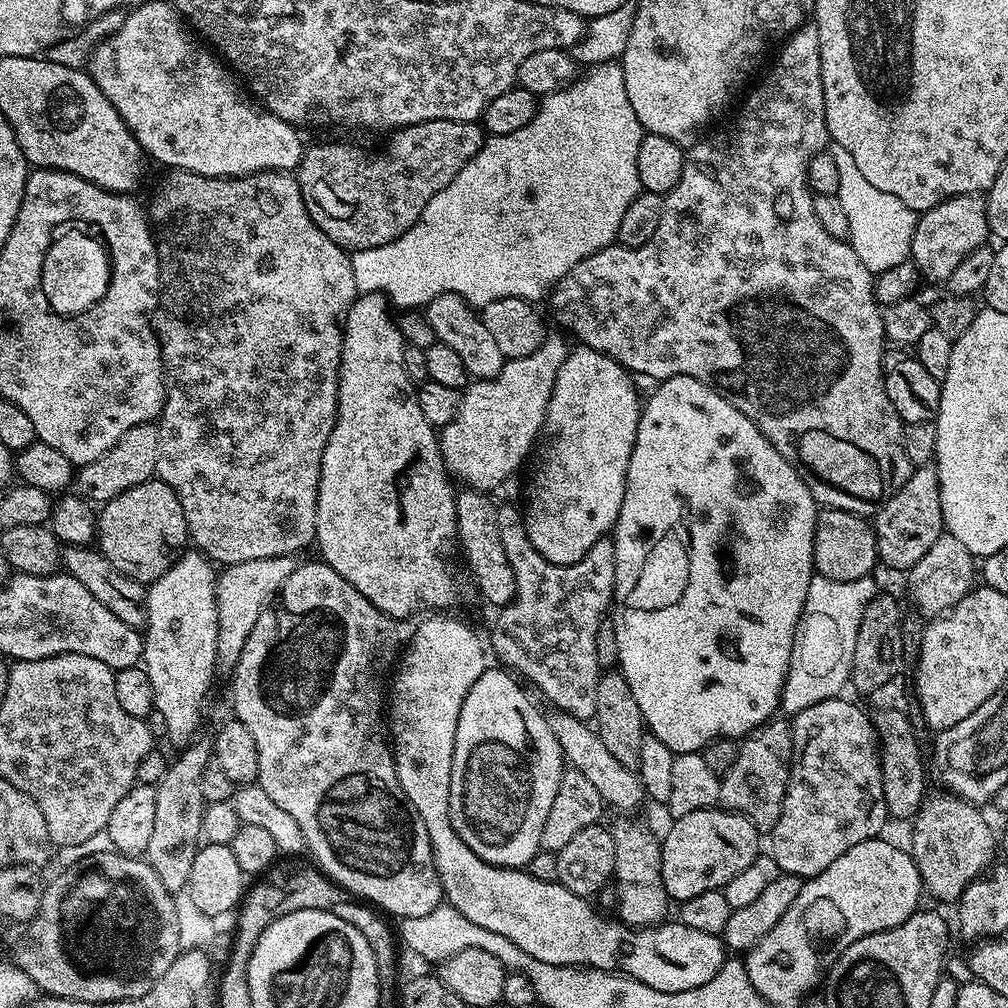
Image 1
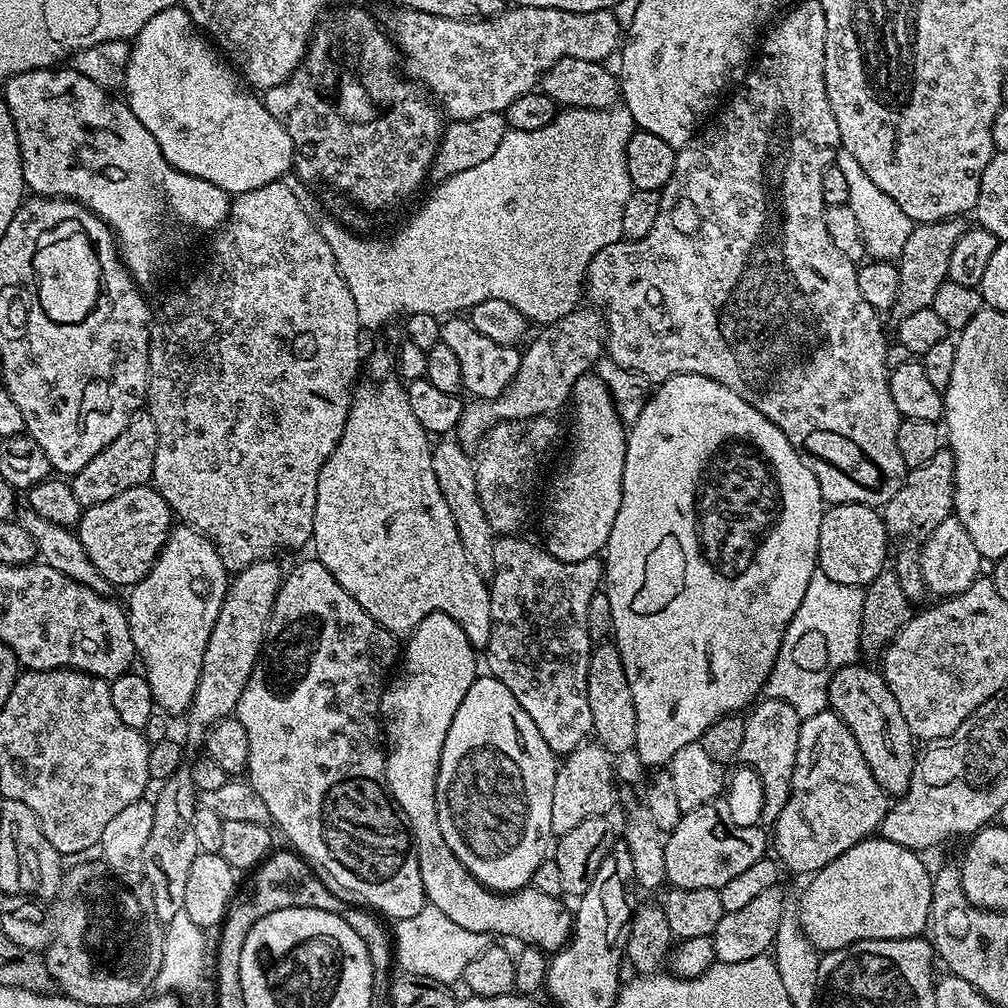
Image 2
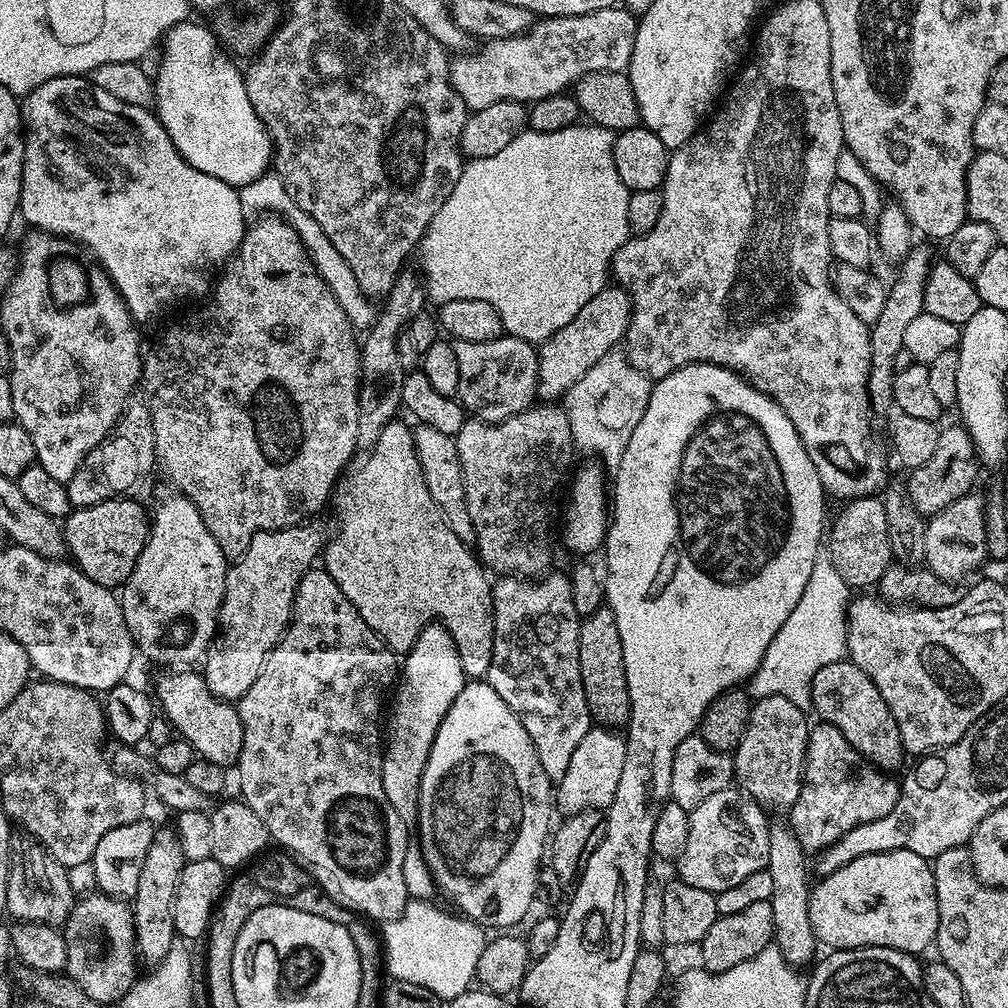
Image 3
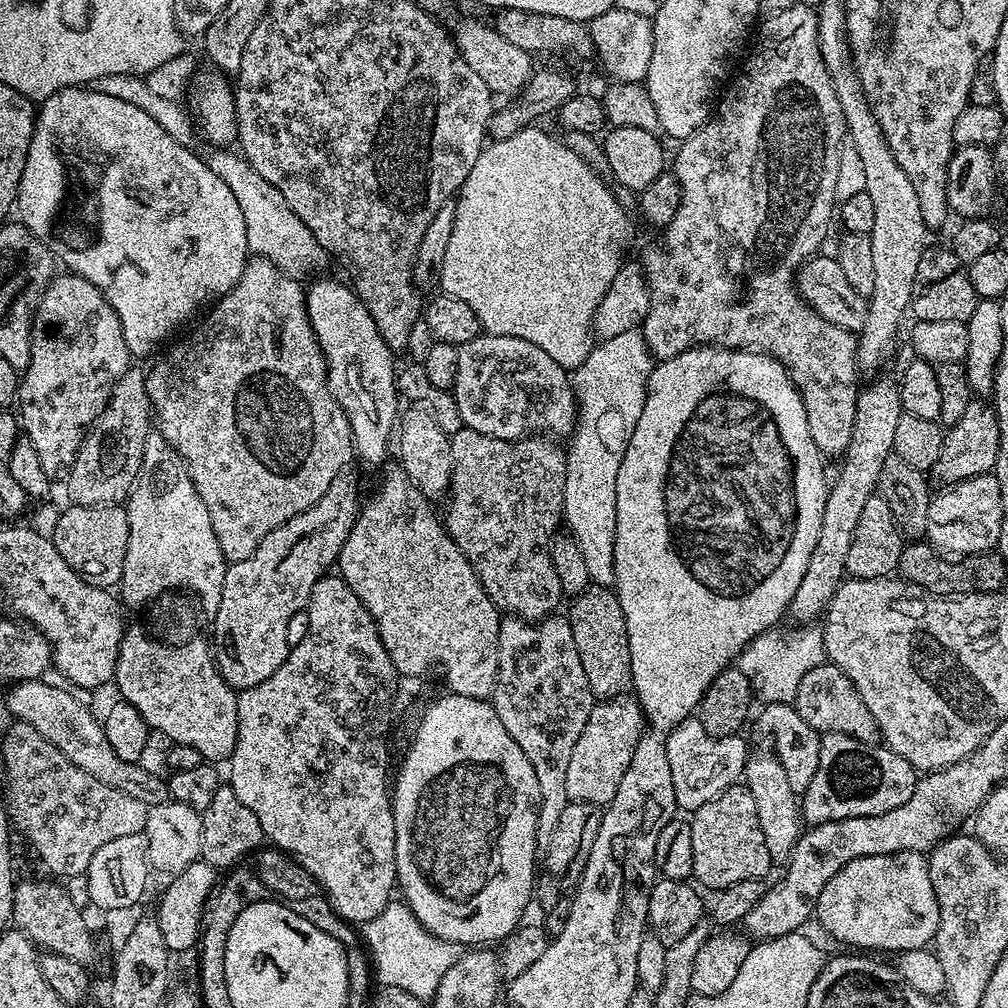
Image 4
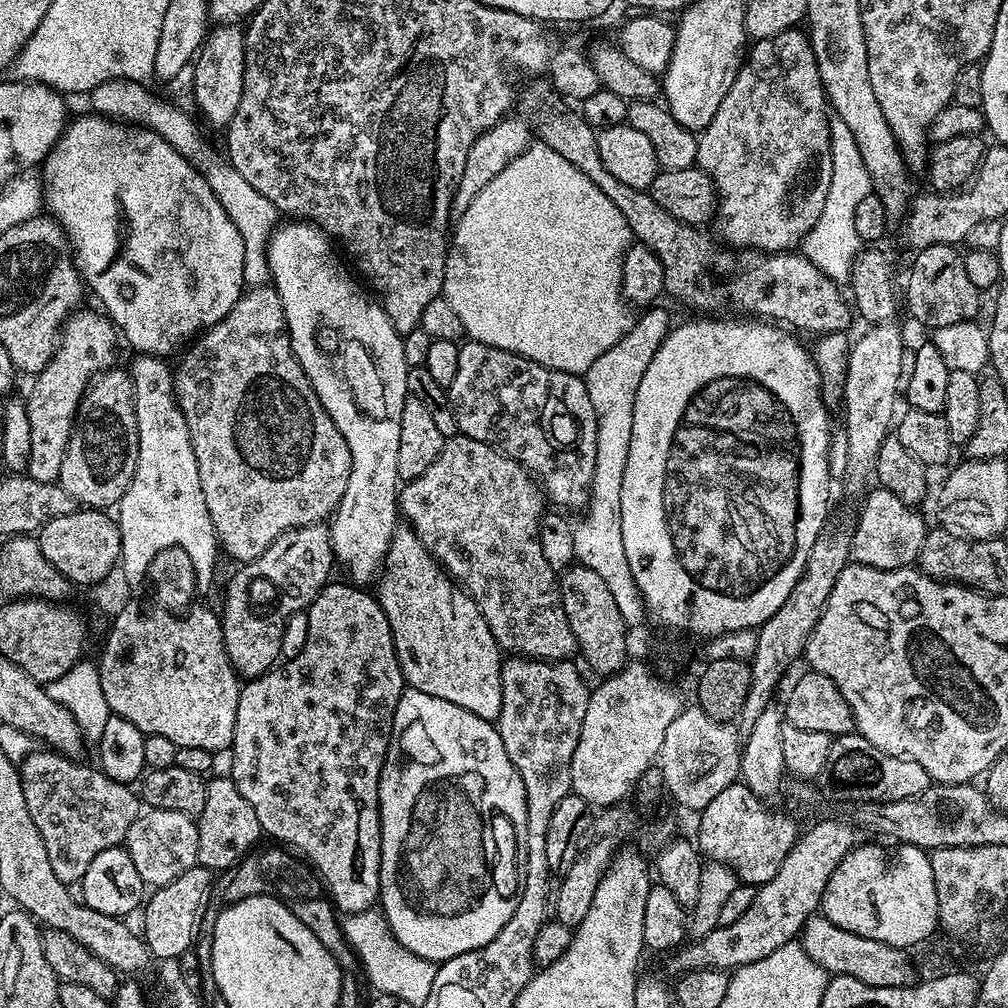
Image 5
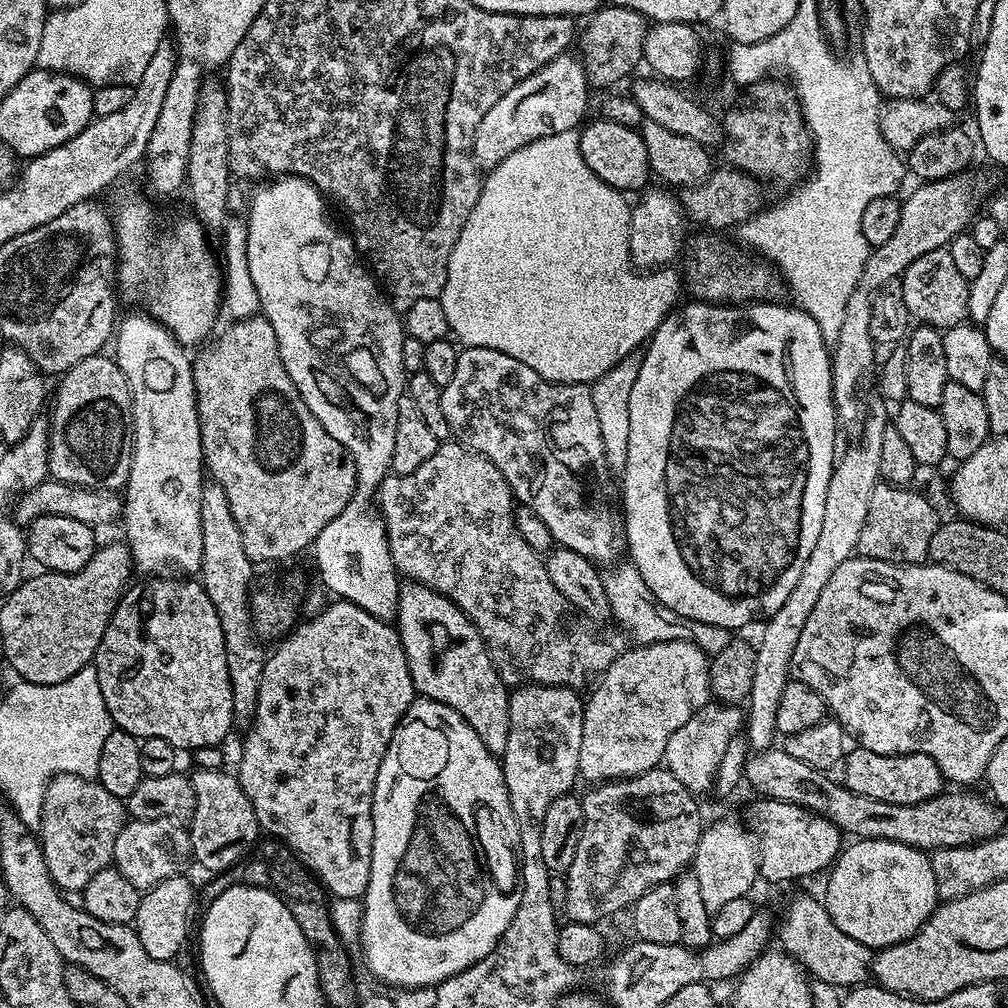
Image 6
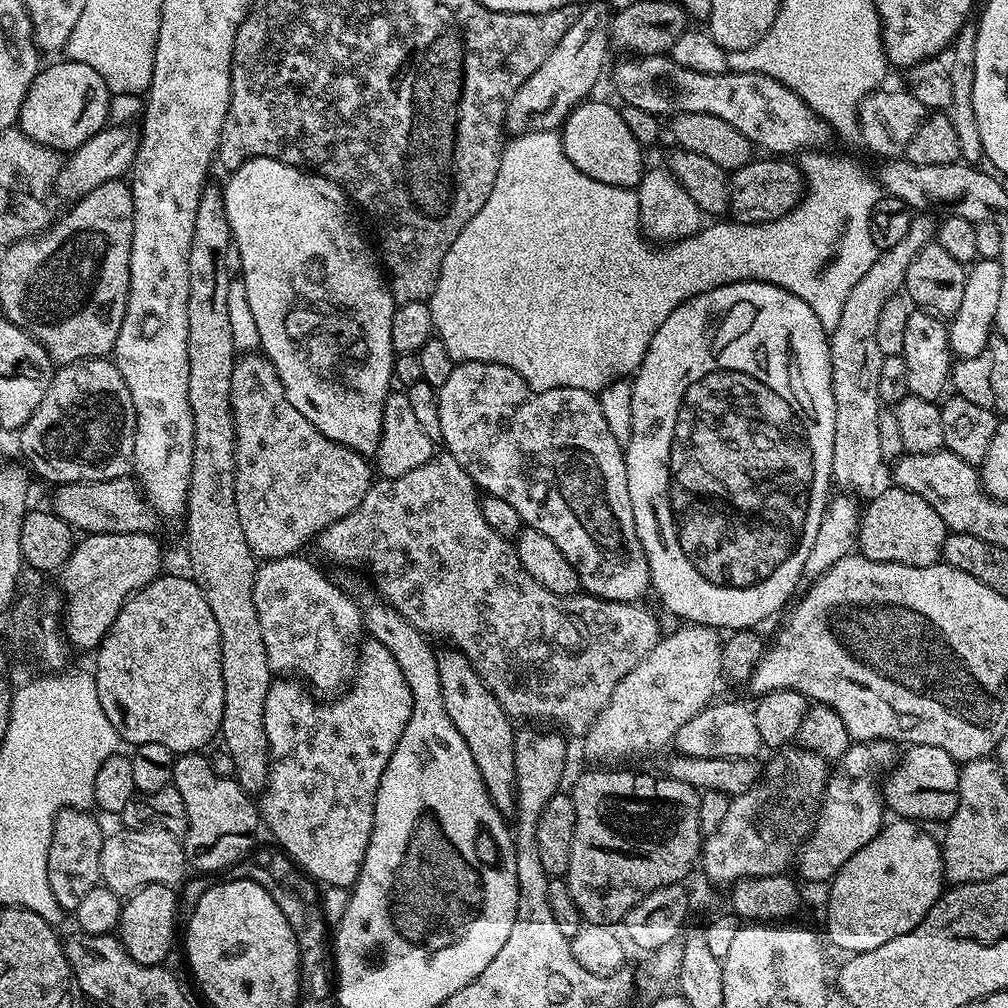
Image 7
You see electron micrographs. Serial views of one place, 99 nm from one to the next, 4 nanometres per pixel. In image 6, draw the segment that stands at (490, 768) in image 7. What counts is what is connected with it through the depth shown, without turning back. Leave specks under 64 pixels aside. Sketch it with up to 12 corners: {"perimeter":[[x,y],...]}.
{"perimeter":[[415,582],[394,627],[412,685],[503,754],[510,688],[472,620]]}

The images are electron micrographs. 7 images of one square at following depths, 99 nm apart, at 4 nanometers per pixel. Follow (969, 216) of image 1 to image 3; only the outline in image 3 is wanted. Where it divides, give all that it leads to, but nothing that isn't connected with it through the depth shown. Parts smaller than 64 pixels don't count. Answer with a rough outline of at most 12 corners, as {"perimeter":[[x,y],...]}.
{"perimeter":[[927,243],[899,263],[886,306],[870,325],[868,402],[893,411],[896,359],[924,311],[934,263]]}

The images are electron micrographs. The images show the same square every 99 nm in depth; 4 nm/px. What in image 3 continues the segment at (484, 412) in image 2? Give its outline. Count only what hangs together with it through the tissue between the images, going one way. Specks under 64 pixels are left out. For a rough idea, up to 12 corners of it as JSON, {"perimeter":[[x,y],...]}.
{"perimeter":[[605,286],[539,345],[539,395],[563,397],[623,341],[632,300]]}

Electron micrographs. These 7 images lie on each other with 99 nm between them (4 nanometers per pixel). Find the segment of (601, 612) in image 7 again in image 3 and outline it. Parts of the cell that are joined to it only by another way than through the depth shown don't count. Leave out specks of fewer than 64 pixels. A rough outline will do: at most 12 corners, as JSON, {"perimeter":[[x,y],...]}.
{"perimeter":[[563,407],[455,437],[489,573],[553,567],[548,499],[573,467]]}

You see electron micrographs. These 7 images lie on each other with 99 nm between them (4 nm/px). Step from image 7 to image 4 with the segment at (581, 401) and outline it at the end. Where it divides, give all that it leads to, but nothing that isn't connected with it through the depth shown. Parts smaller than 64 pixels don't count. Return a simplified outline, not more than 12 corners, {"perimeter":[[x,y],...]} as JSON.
{"perimeter":[[526,338],[458,347],[450,391],[490,438],[568,434],[569,369]]}

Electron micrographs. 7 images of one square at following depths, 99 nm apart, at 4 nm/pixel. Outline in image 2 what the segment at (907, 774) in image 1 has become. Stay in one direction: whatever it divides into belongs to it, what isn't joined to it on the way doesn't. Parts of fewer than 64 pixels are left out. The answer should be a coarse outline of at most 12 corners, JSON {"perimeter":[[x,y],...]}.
{"perimeter":[[863,662],[830,680],[874,782],[903,796],[918,744],[883,675]]}

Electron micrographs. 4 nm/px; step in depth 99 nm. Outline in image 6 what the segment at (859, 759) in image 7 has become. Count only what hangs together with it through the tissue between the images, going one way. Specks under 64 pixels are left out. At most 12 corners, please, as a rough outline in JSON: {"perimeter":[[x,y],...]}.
{"perimeter":[[753,801],[760,876],[831,869],[842,833],[817,812]]}

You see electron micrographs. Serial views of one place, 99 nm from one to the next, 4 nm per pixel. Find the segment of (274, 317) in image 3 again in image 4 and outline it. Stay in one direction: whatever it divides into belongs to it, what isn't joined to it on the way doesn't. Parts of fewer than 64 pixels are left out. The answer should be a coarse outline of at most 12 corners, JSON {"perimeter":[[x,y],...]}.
{"perimeter":[[249,259],[147,369],[225,561],[354,460],[305,289]]}

